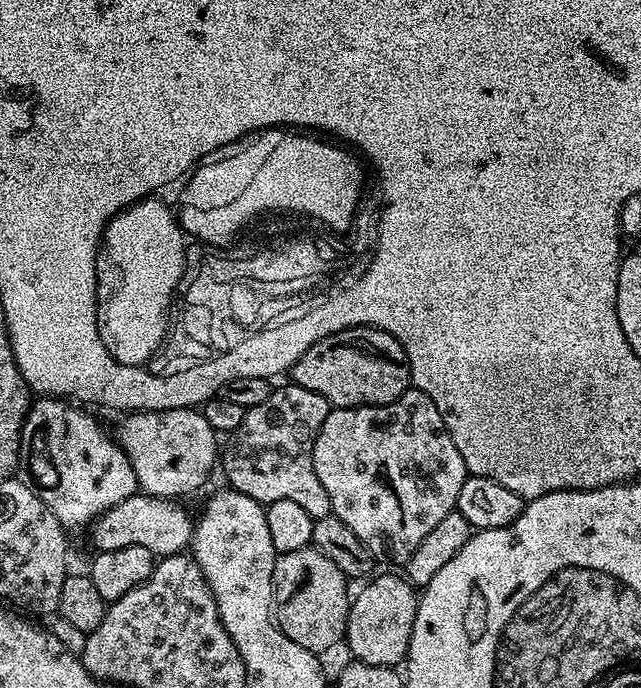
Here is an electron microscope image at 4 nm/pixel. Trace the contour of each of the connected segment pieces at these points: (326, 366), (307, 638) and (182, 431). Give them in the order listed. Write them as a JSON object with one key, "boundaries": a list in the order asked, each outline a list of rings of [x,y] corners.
{"boundaries":[[[[347,328],[314,342],[292,367],[290,380],[306,390],[314,390],[314,394],[322,394],[332,408],[389,404],[410,387],[406,350],[390,334],[377,328]]],[[[306,547],[293,552],[282,552],[276,557],[272,575],[272,603],[276,624],[290,638],[306,650],[324,654],[327,648],[344,640],[348,625],[349,577],[334,566],[317,548]]],[[[171,408],[161,412],[134,412],[123,417],[118,443],[134,466],[136,483],[141,493],[165,498],[184,498],[196,492],[208,480],[212,467],[218,464],[218,434],[206,422],[203,411],[196,408]]]]}

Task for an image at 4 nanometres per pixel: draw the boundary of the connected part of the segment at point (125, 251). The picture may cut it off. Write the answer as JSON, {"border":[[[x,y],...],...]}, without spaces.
{"border":[[[140,200],[125,208],[109,222],[96,253],[96,321],[102,346],[119,364],[138,368],[149,363],[156,351],[161,351],[168,332],[172,296],[182,278],[182,238],[184,232],[172,221],[166,204],[161,200]]]}

